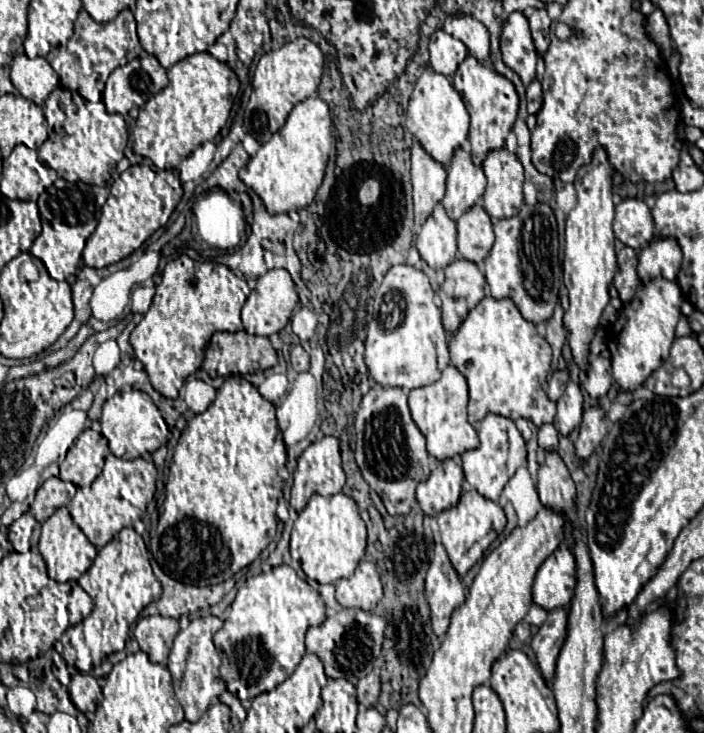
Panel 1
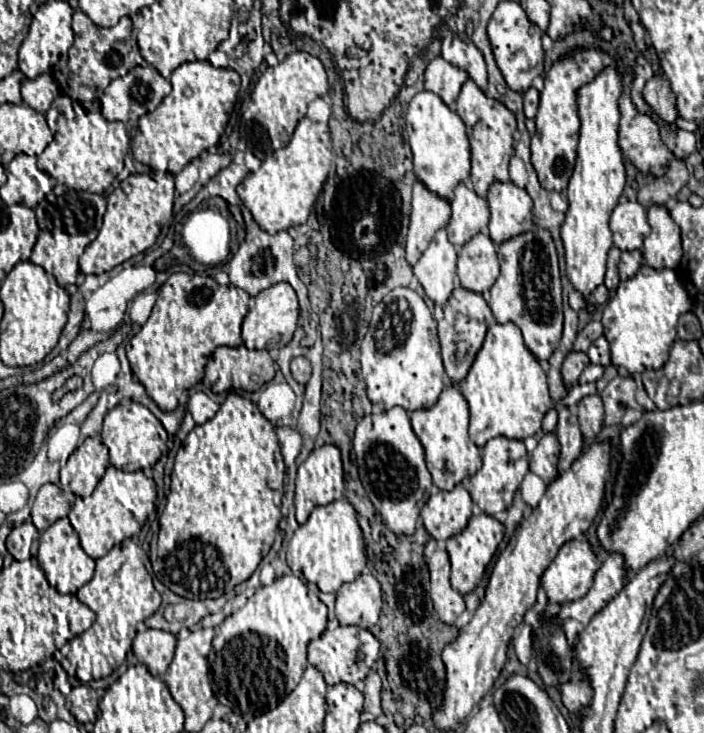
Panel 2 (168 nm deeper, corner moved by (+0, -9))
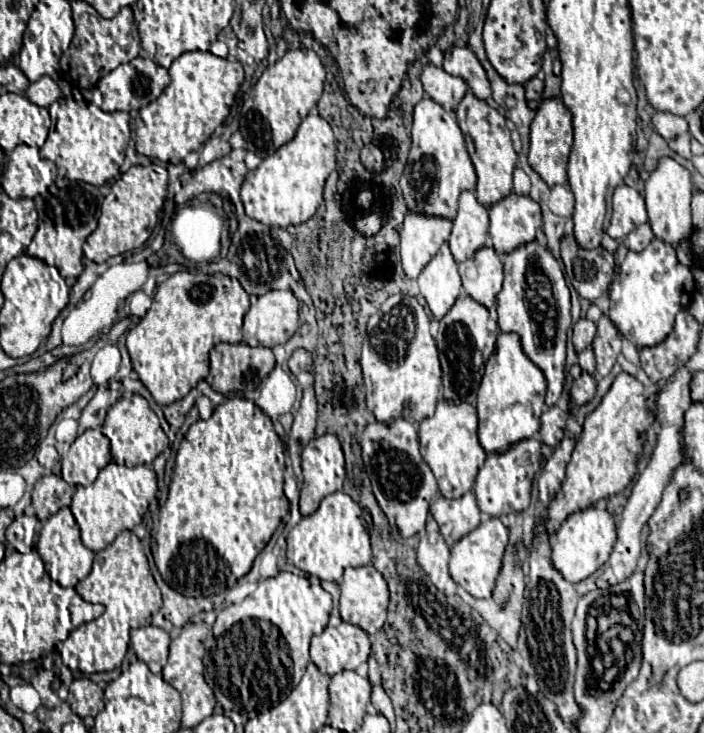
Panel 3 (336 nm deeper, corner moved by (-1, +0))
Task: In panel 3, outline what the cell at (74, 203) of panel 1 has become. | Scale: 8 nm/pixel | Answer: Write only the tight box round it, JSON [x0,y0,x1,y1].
[28,181,104,279]

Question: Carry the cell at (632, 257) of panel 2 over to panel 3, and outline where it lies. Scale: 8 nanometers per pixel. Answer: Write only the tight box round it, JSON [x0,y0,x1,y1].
[624,223,654,253]

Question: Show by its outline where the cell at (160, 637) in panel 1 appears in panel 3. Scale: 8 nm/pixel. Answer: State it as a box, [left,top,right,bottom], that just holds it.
[127,625,170,673]

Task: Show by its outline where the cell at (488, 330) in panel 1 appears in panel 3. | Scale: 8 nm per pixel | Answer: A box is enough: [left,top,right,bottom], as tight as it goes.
[476,333,546,451]

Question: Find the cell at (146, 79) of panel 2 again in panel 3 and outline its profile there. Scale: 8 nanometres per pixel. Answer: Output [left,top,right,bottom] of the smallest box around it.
[98,57,170,111]

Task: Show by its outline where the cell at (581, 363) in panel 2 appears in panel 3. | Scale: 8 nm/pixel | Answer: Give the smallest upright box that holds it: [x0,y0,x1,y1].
[572,319,596,353]

